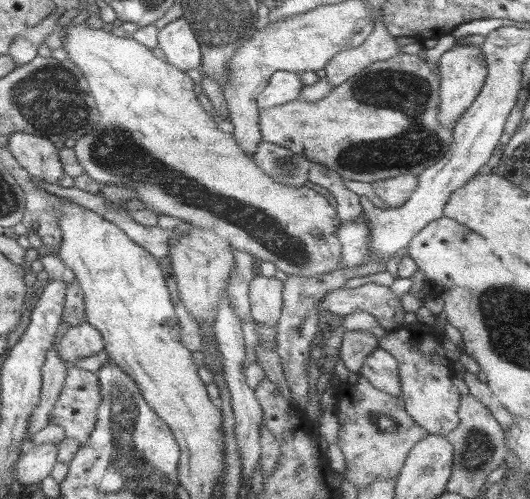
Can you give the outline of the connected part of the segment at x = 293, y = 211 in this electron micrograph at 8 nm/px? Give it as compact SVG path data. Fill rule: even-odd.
M86 22L78 23L77 26L70 26L64 32L62 41L63 57L72 61L82 71L91 87L92 95L101 117L94 127L94 132L83 135L73 147L80 165L89 177L92 177L101 186L106 183L116 184L126 187L131 191L136 191L138 197L142 199L141 201L146 203L146 205L150 205L153 211L160 211L160 213L171 215L172 217L179 217L184 222L190 222L192 225L201 227L202 229L212 230L216 235L229 241L232 247L242 250L244 253L250 253L258 262L273 263L277 270L284 272L288 277L292 277L292 275L298 275L298 277L316 277L316 275L324 275L324 273L340 269L340 265L342 265L342 246L338 239L337 231L342 221L337 216L334 207L330 205L324 196L308 188L308 186L298 188L290 185L281 185L271 177L268 177L256 165L253 156L248 155L243 149L240 149L233 134L220 130L216 126L217 120L204 110L196 94L194 94L195 74L181 71L163 59L157 58L151 49L140 44L130 36L119 37L112 34L109 27L106 26L100 29L92 29L87 26Z

